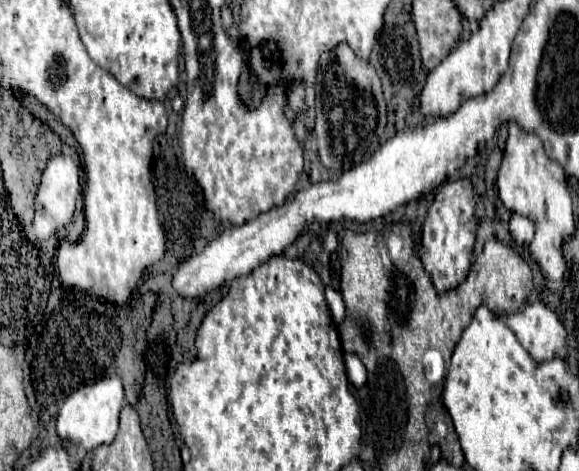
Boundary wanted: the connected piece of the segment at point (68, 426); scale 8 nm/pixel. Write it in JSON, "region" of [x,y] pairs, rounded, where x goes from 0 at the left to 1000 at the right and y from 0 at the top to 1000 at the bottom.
{"region":[[[180,798],[166,809],[143,815],[107,858],[97,887],[97,921],[107,938],[159,955],[173,943],[190,943],[204,917],[204,879],[214,858],[211,807],[204,798]]]}

